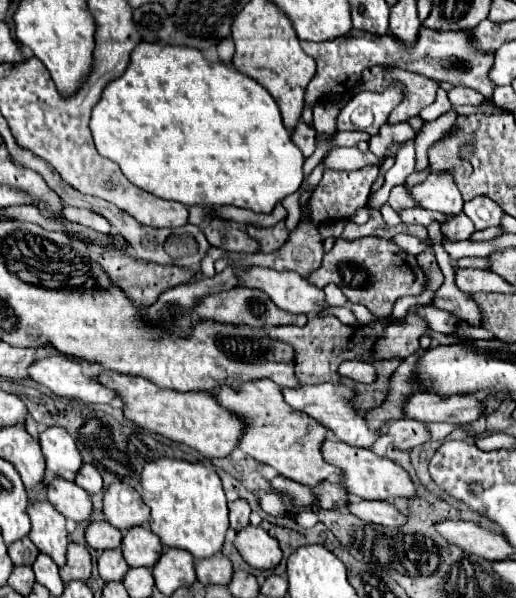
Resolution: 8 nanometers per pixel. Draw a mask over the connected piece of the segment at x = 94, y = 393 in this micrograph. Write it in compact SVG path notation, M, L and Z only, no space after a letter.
M53 354L49 358L37 360L29 368L29 376L35 382L47 386L53 394L67 400L111 404L117 398L115 390L87 376L77 360L67 358L63 354Z

